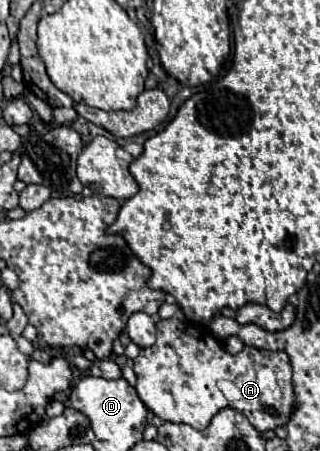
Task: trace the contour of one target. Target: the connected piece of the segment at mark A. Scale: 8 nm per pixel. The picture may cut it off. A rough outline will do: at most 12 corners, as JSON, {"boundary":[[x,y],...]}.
{"boundary":[[159,320],[135,390],[161,420],[205,430],[221,408],[259,432],[287,424],[285,352],[229,354]]}

